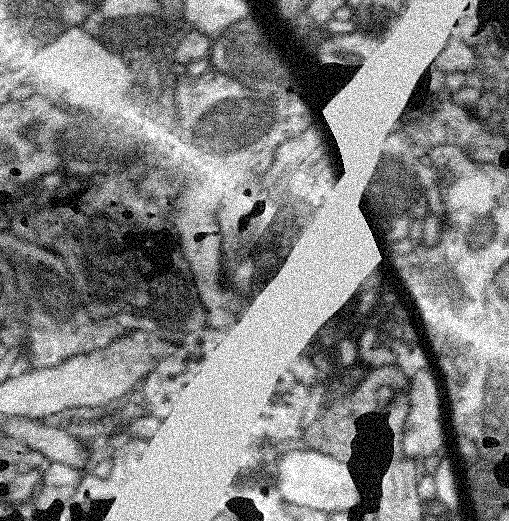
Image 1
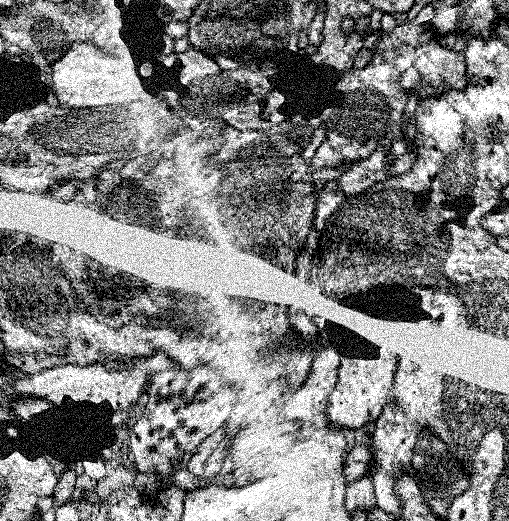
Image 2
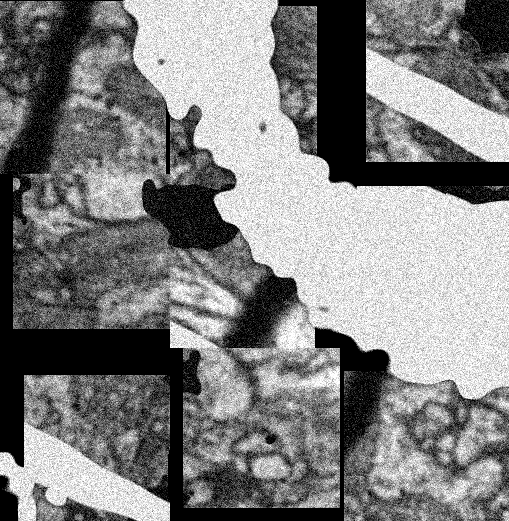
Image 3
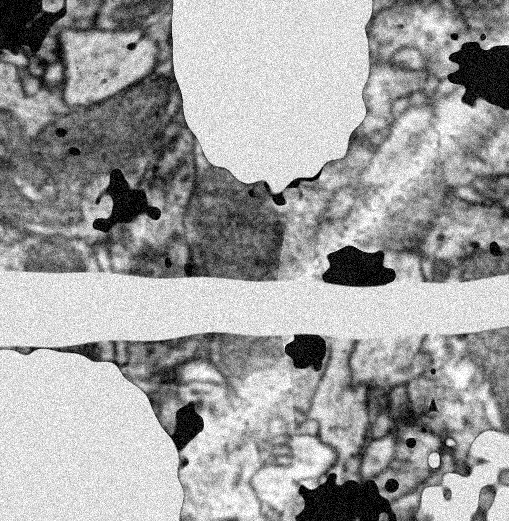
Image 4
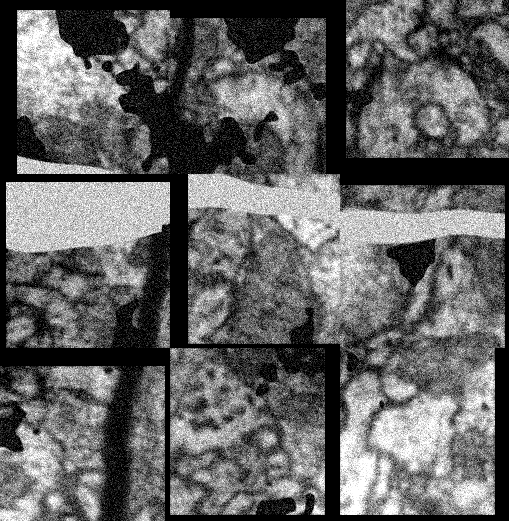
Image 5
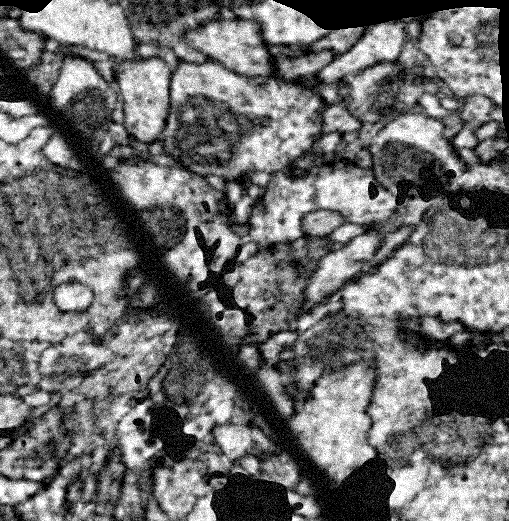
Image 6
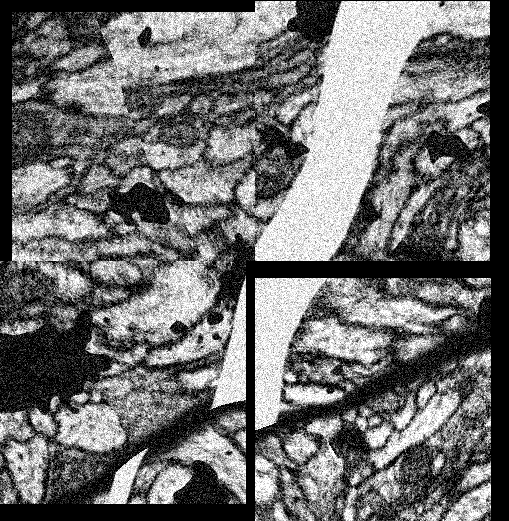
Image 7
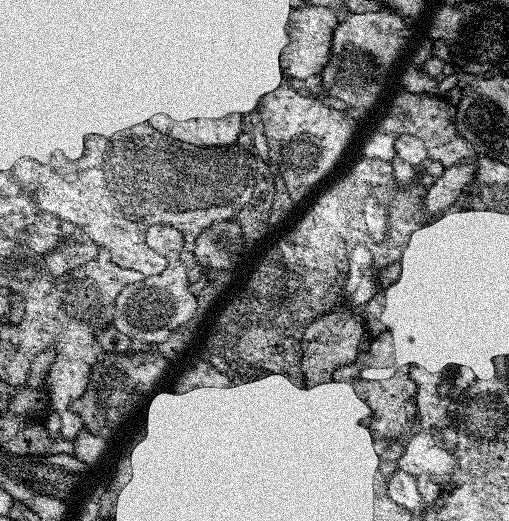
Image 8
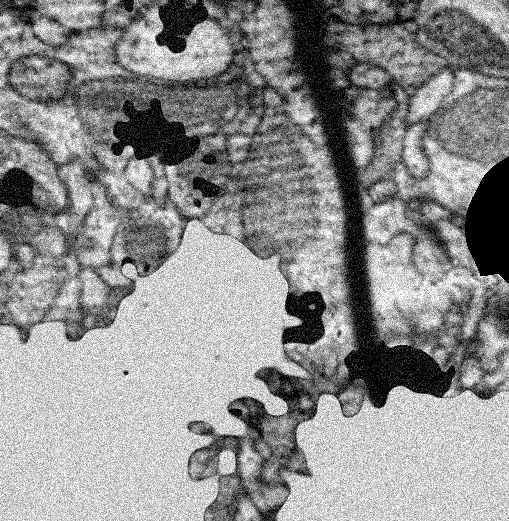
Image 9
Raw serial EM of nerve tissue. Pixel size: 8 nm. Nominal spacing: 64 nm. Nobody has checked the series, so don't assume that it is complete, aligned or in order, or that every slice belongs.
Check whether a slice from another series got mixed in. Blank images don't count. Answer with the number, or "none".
7

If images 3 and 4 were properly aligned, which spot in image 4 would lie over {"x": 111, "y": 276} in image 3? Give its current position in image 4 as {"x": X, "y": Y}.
{"x": 84, "y": 168}

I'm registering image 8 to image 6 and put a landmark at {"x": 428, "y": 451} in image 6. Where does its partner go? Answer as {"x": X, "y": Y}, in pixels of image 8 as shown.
{"x": 463, "y": 435}

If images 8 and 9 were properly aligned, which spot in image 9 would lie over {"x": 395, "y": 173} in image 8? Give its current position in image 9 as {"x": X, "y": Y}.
{"x": 360, "y": 102}

